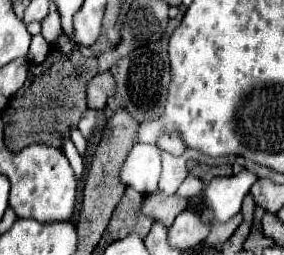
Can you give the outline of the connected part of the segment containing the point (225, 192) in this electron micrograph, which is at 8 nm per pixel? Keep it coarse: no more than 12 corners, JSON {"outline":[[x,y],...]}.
{"outline":[[243,169],[215,177],[205,187],[205,203],[217,221],[239,213],[243,197],[257,181]]}

